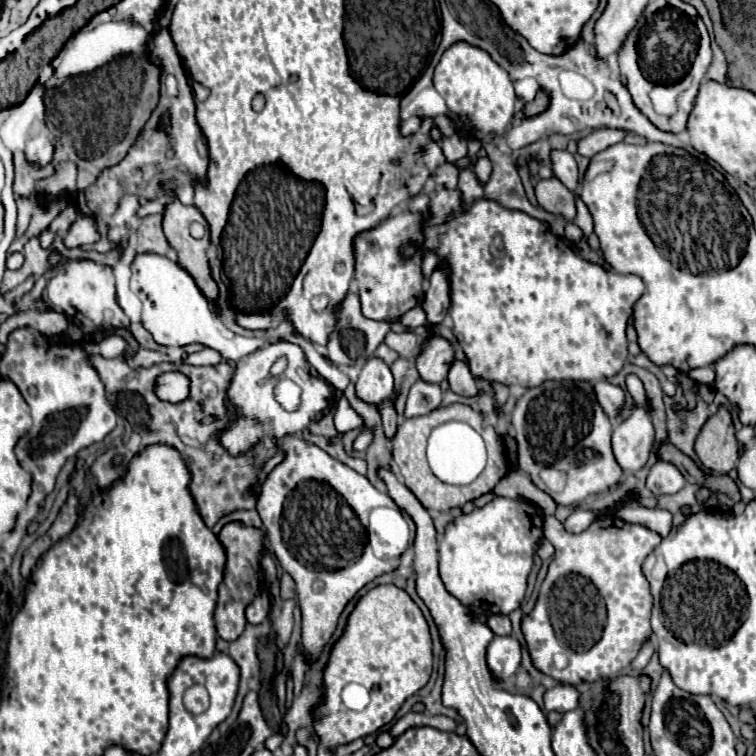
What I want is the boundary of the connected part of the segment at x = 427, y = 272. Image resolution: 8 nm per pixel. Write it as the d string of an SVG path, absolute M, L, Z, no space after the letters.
M428 251L426 255L424 255L424 261L422 261L422 271L424 271L424 279L428 279L430 275L432 275L432 271L436 269L436 265L440 263L440 259L438 259L438 255L436 255L436 251Z

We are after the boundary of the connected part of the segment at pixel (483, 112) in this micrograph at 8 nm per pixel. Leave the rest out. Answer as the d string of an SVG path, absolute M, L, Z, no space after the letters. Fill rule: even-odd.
M454 43L440 59L434 71L434 89L446 99L452 115L460 117L460 131L466 135L492 133L502 137L514 117L516 93L508 73L490 59L490 55L468 43Z

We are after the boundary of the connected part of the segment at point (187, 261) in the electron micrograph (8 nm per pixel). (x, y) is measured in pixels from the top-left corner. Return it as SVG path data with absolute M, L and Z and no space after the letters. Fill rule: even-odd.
M174 201L174 203L170 203L170 205L166 207L166 213L164 213L164 233L166 233L166 237L168 237L170 247L172 247L172 249L176 251L176 255L178 255L180 267L184 267L184 271L188 271L188 273L192 275L192 279L196 279L196 285L200 287L200 291L204 291L204 295L208 295L208 301L214 303L214 311L218 313L218 305L216 305L218 285L216 285L216 281L214 281L212 275L210 275L210 265L208 265L208 255L206 255L208 245L210 245L210 231L208 231L208 223L206 223L204 215L202 215L196 207L186 207L186 205L182 205L180 201ZM194 221L202 223L204 229L206 229L206 235L204 235L204 239L200 239L200 241L190 235L190 223L194 223Z

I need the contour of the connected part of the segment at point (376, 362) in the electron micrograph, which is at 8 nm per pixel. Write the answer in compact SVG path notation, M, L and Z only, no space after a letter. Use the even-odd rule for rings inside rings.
M370 357L356 381L356 397L370 405L380 405L394 391L394 377L390 367L376 357Z

